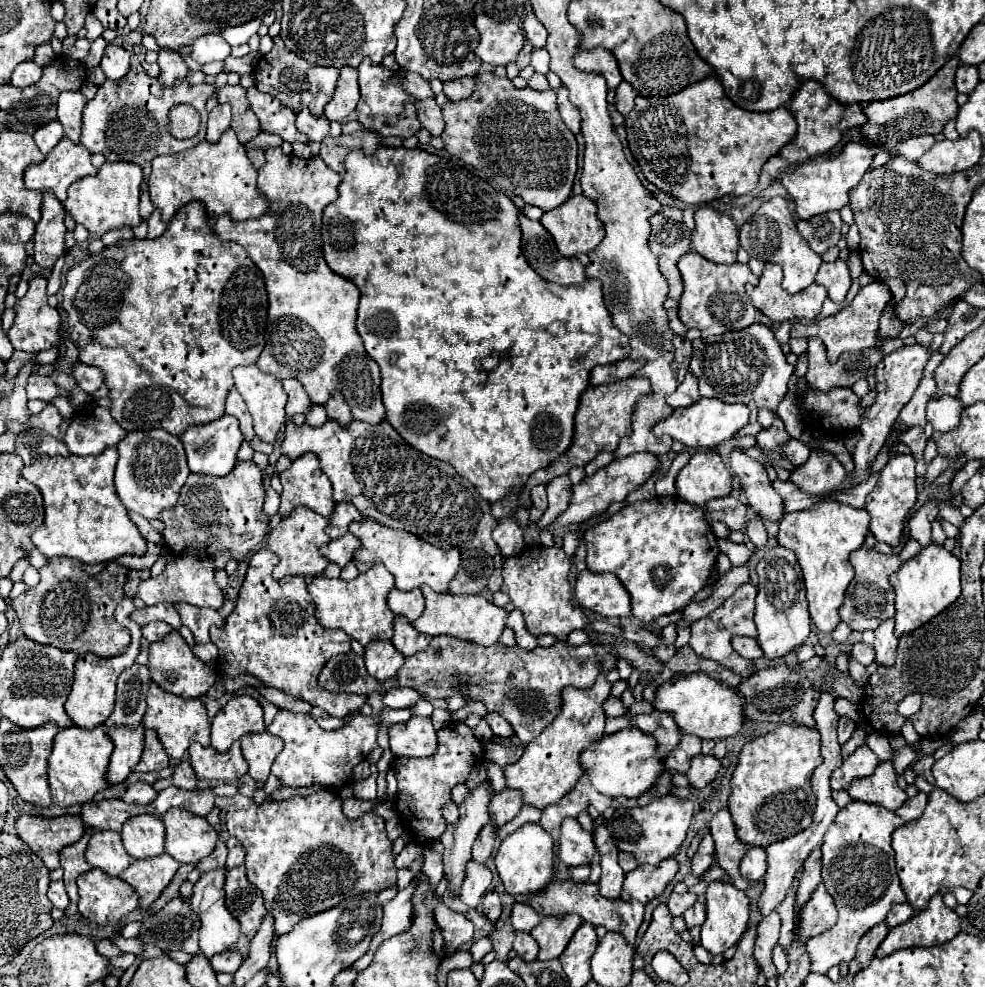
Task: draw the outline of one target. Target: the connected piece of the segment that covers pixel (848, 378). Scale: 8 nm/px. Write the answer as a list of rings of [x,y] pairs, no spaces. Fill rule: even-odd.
[[[809,339],[809,369],[807,381],[811,387],[829,391],[833,387],[851,387],[855,381],[869,375],[869,359],[863,353],[843,353],[837,363],[829,363],[826,347],[821,339]]]

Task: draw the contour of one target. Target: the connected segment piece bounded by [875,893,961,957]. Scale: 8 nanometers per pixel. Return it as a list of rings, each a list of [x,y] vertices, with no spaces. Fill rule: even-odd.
[[[931,897],[927,909],[919,911],[899,927],[893,927],[877,949],[877,957],[887,957],[897,949],[933,947],[951,941],[961,931],[959,915],[945,907],[943,897]]]

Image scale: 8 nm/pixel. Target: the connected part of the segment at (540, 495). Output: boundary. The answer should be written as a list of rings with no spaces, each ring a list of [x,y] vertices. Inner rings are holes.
[[[537,485],[531,489],[531,503],[537,509],[547,509],[547,493],[545,493],[545,485]]]

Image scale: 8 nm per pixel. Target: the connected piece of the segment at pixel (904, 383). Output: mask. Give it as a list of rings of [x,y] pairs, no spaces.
[[[911,345],[911,347],[901,347],[899,351],[891,353],[891,355],[885,355],[879,363],[877,363],[877,369],[875,369],[875,377],[877,377],[877,401],[865,411],[863,415],[863,421],[861,421],[861,441],[857,443],[855,447],[855,455],[853,455],[853,461],[855,461],[855,477],[857,479],[865,479],[865,469],[867,465],[875,459],[875,455],[881,451],[887,435],[891,433],[893,429],[893,423],[899,415],[899,411],[903,409],[905,403],[909,403],[909,399],[913,397],[919,381],[921,381],[921,375],[923,375],[923,369],[927,365],[927,361],[931,359],[933,351],[925,345]]]

